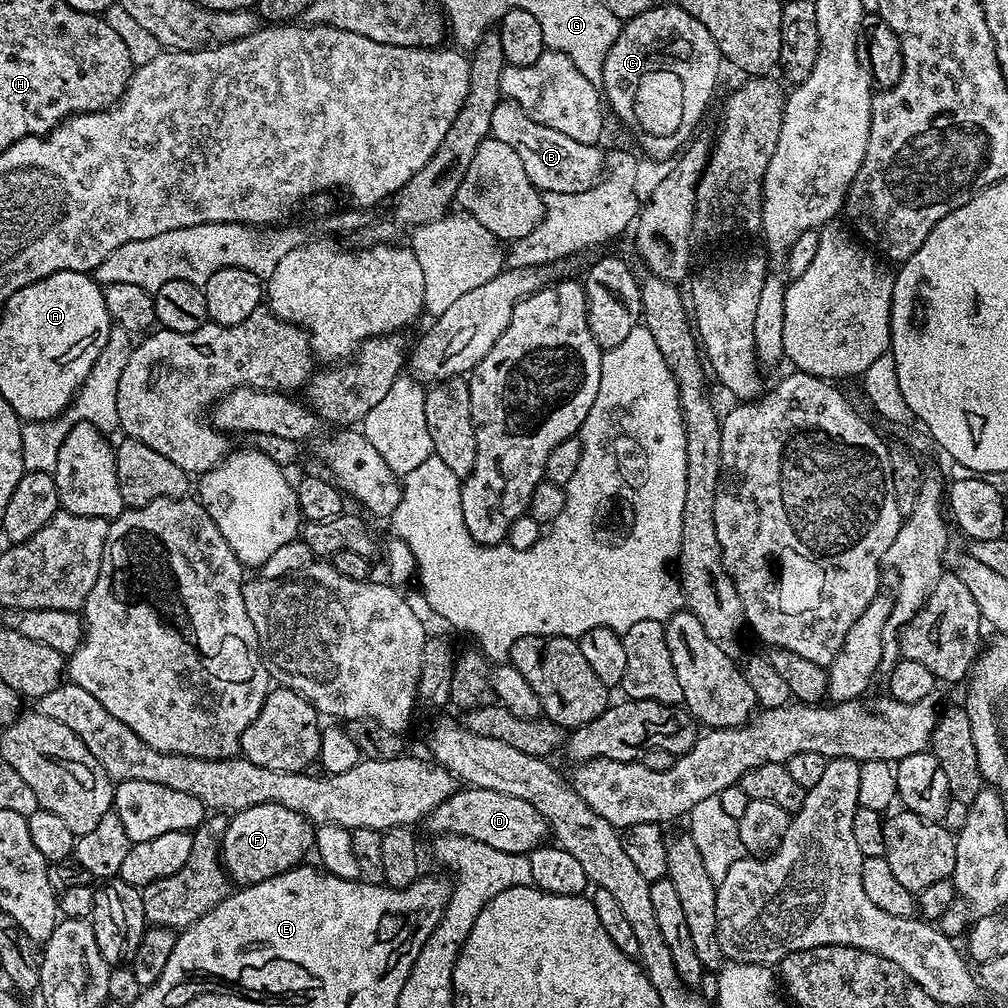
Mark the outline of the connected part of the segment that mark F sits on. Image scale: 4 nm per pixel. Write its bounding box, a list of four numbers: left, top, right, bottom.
[222,804,316,886]

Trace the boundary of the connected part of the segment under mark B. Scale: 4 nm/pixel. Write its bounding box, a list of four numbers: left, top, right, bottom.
[490,99,606,194]

